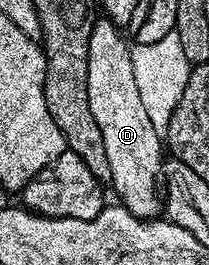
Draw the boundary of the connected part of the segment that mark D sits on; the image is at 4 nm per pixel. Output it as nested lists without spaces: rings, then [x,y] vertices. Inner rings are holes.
[[[102,16],[92,28],[92,40],[88,42],[88,105],[92,107],[92,116],[100,124],[104,135],[104,149],[108,151],[108,168],[110,169],[109,185],[118,193],[117,201],[132,212],[137,218],[154,220],[160,214],[160,194],[154,191],[154,185],[160,182],[163,173],[164,138],[152,128],[148,120],[148,111],[144,109],[144,100],[140,100],[140,88],[136,88],[136,72],[132,72],[132,46],[123,31],[109,18]]]

